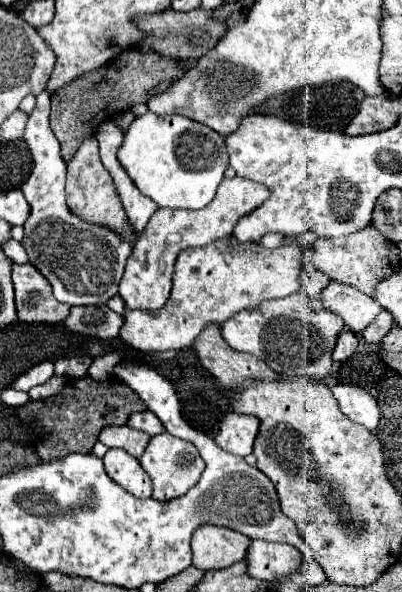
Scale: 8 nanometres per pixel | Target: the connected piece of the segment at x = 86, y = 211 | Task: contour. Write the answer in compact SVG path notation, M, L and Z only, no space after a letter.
M87 136L71 162L67 164L67 204L73 214L93 220L95 224L105 224L107 228L117 228L119 232L129 232L129 222L125 220L125 212L121 208L121 200L113 188L113 180L105 166L99 160L97 138Z

